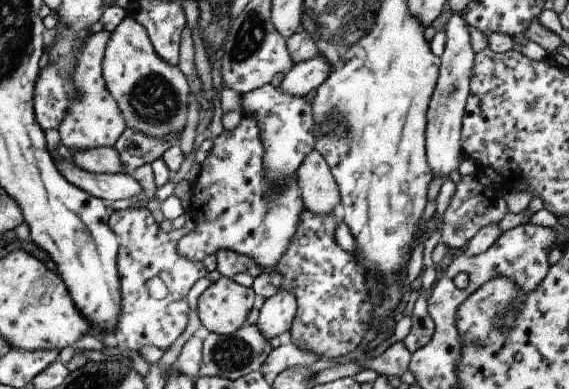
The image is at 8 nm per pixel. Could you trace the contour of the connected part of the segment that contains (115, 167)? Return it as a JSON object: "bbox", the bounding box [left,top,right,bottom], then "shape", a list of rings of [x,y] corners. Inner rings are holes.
{"bbox":[69,147,122,173],"shape":[[[112,147],[69,150],[73,162],[91,173],[122,173],[119,152]]]}

